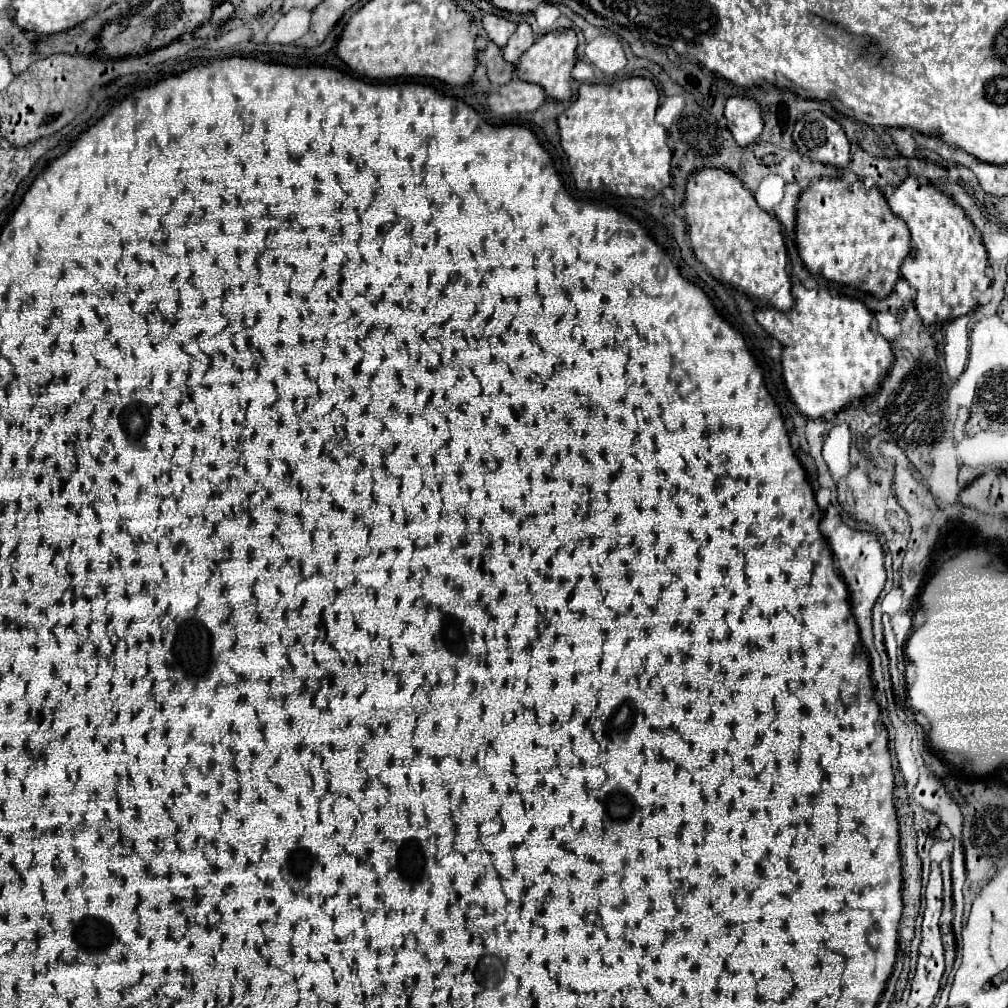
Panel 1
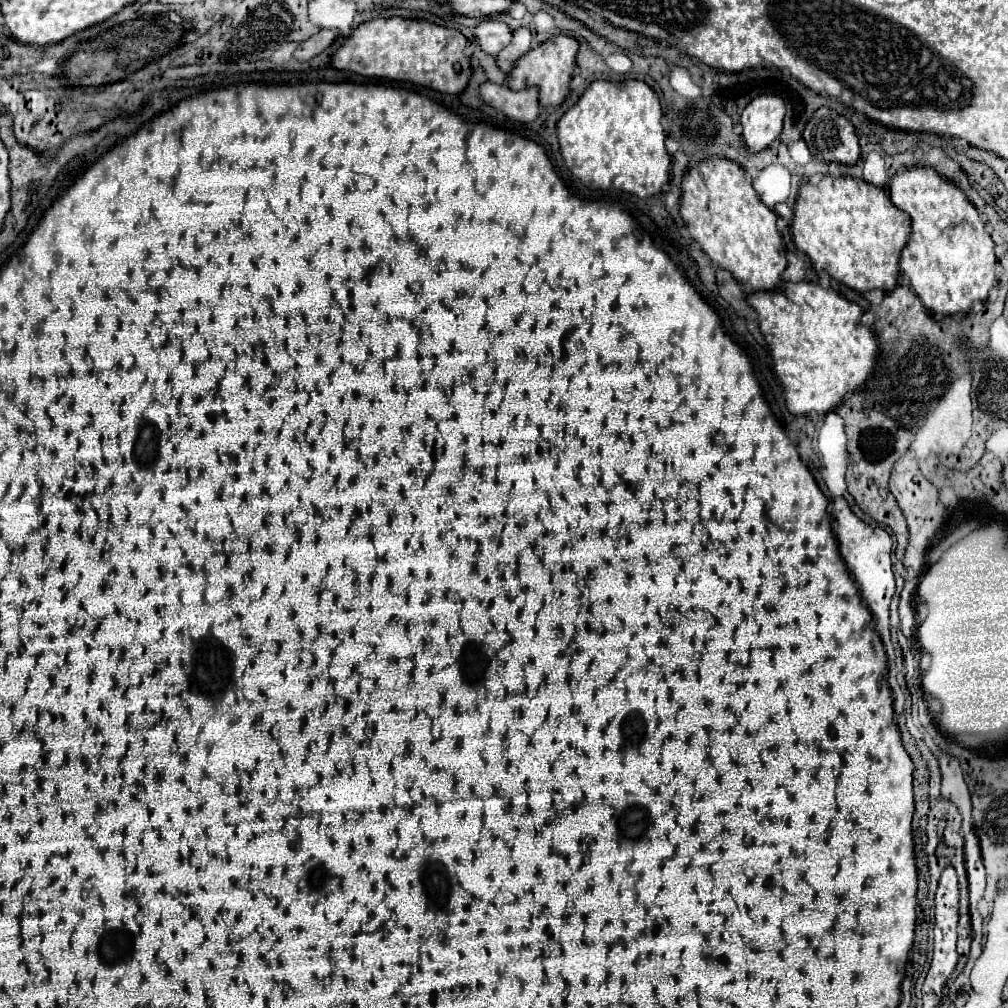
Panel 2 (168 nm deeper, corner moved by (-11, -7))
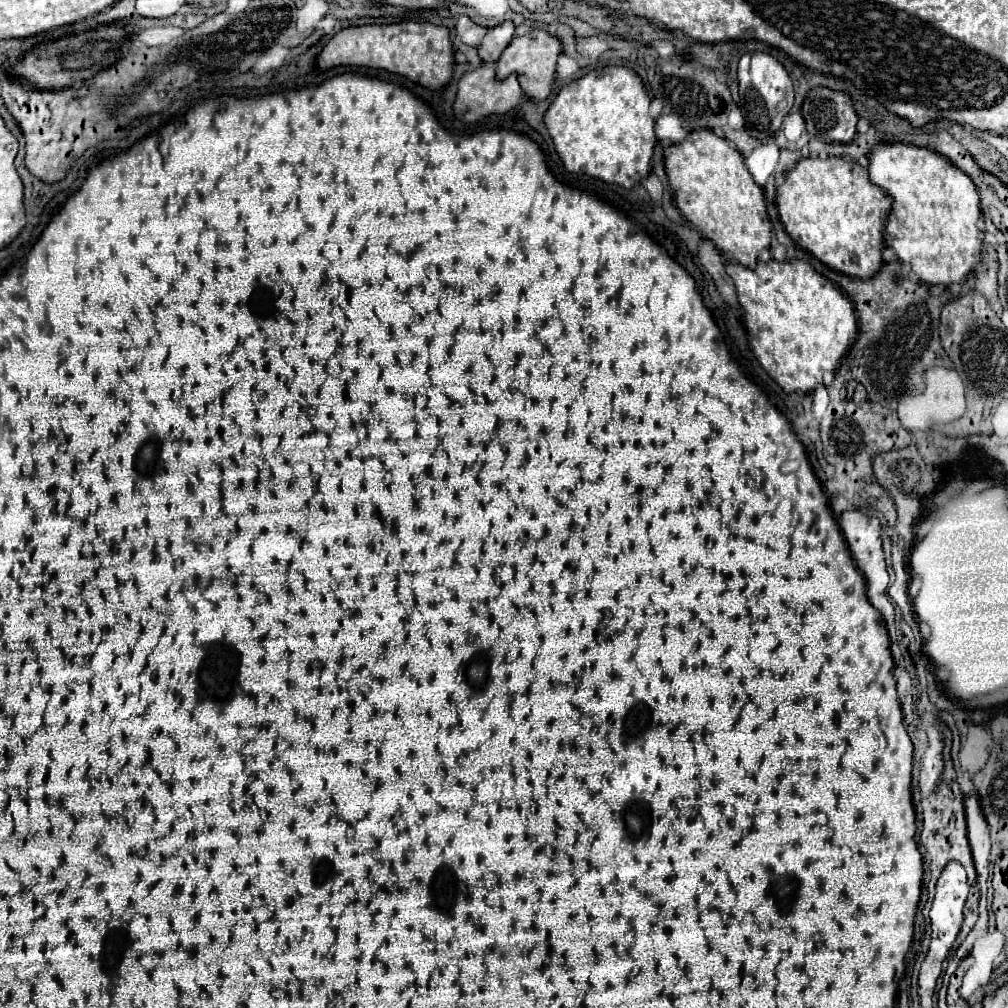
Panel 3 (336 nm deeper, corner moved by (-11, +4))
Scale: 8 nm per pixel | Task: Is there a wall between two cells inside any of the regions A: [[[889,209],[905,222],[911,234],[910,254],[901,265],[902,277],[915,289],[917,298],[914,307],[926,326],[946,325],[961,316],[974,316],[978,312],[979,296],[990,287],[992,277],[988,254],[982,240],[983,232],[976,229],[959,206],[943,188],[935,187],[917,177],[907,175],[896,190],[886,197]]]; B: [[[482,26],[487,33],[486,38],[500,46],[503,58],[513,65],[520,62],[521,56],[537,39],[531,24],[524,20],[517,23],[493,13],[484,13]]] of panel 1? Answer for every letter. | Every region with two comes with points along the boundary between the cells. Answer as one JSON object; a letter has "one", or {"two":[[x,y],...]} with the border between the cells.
{"A":"one","B":{"two":[[518,23],[516,29],[501,48]]}}

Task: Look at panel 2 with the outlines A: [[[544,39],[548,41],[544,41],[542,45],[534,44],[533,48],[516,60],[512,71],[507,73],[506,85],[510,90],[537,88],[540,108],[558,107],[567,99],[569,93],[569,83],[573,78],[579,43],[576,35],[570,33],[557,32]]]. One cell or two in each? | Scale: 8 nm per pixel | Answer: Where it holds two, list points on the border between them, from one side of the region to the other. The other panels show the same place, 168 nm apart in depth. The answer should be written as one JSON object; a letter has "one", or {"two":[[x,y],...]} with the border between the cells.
{"A":"one"}

